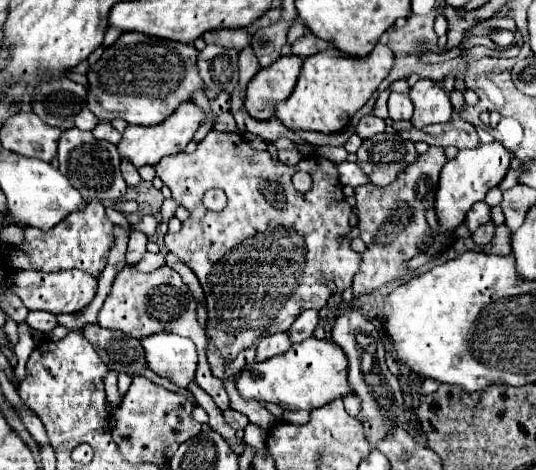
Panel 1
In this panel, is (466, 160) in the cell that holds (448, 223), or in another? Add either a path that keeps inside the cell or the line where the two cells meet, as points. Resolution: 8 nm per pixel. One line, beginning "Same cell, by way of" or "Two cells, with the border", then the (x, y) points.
Same cell, by way of (445, 194), (463, 183)

